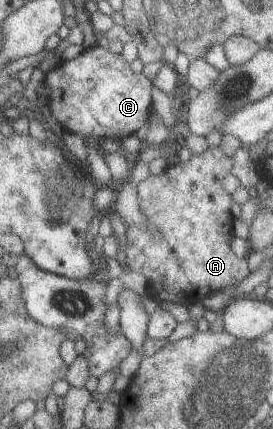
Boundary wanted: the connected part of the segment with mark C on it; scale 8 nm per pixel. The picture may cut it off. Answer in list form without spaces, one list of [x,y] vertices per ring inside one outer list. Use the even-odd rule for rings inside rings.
[[[107,48],[83,49],[76,57],[61,62],[44,75],[43,82],[50,93],[45,103],[52,117],[63,130],[78,136],[114,137],[124,139],[137,131],[149,119],[153,85],[142,73],[133,73],[120,54],[110,53]]]

